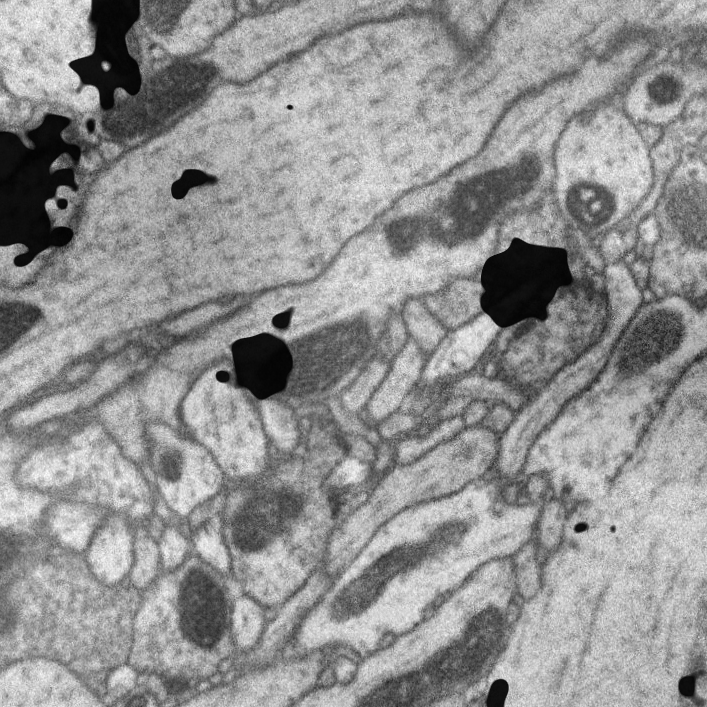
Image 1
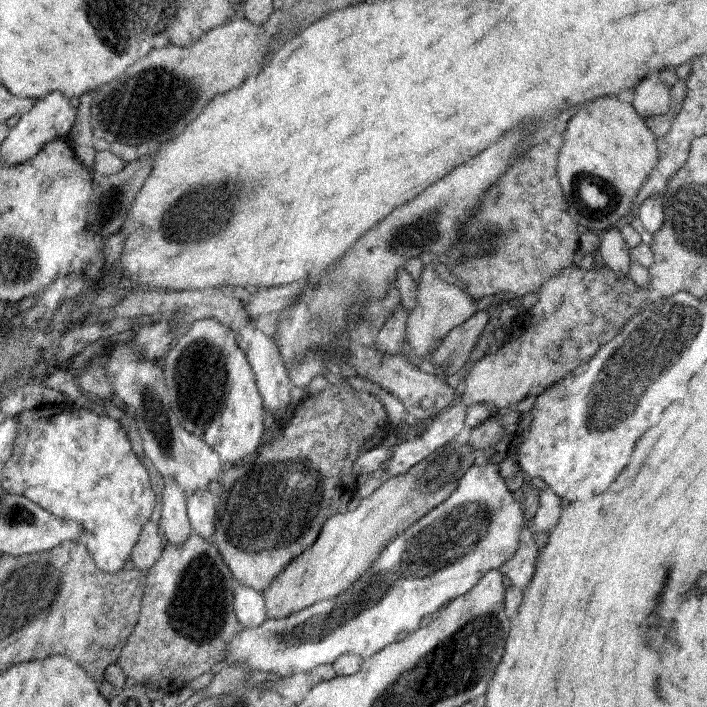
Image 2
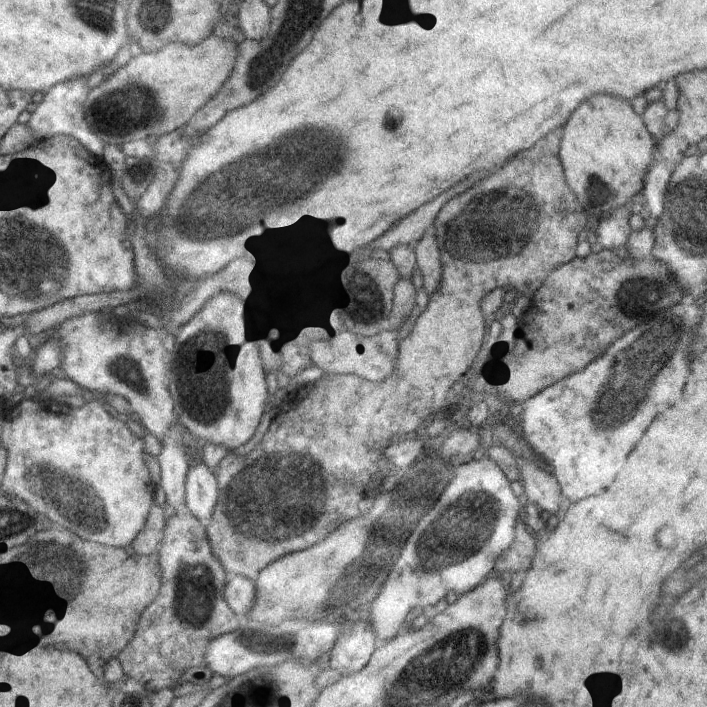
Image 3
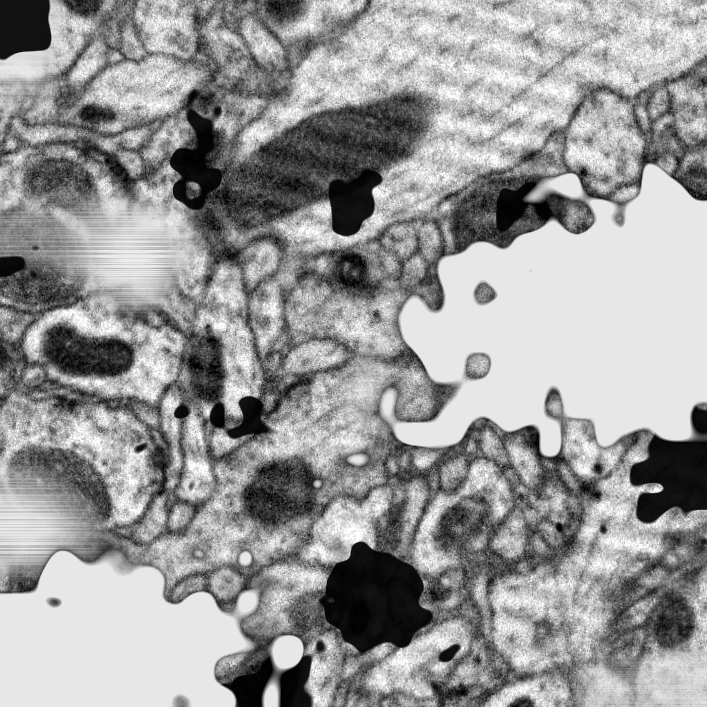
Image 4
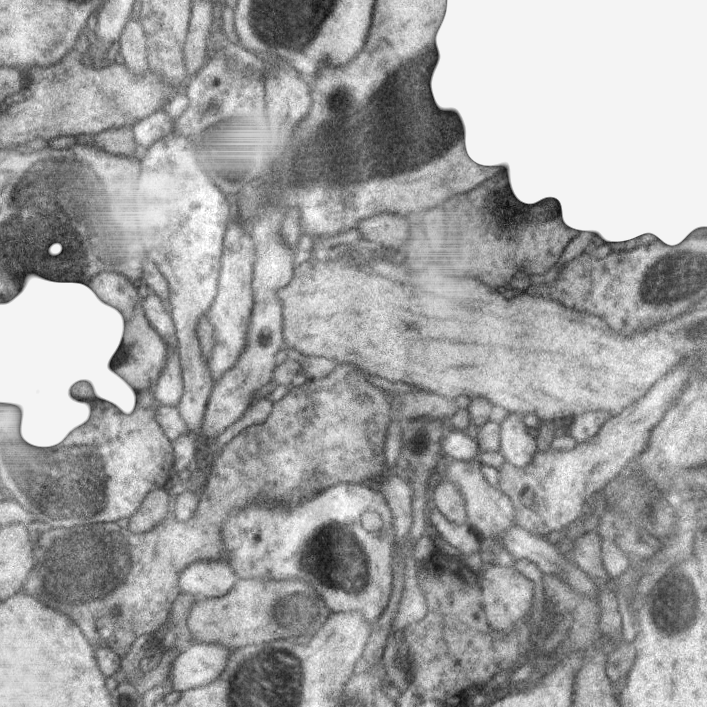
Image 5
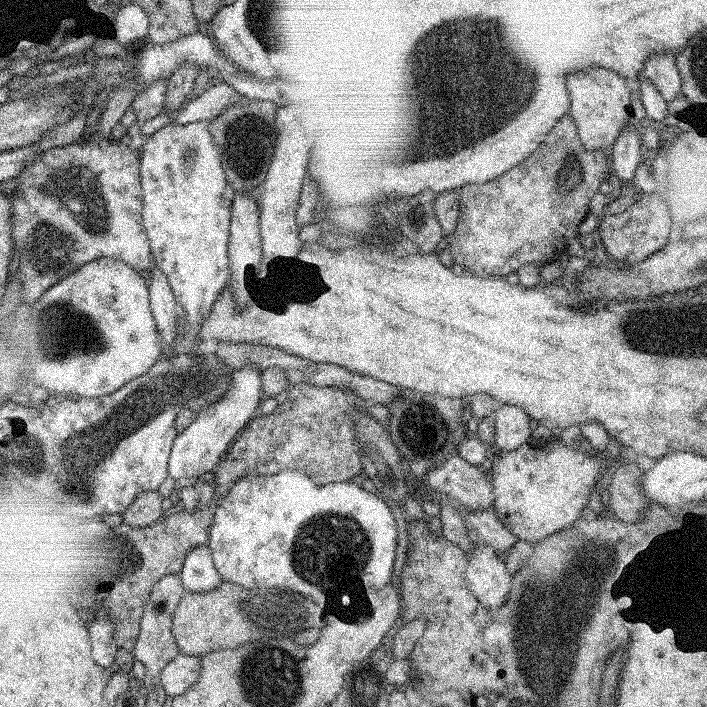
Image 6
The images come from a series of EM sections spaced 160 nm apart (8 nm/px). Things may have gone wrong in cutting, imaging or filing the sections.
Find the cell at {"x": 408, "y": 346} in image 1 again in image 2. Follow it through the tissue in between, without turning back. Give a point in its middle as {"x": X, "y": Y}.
{"x": 440, "y": 307}

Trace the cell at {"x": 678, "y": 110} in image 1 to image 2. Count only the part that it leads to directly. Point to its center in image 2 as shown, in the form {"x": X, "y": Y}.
{"x": 652, "y": 100}

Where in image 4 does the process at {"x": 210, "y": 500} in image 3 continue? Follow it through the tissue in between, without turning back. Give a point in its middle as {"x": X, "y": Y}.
{"x": 198, "y": 483}

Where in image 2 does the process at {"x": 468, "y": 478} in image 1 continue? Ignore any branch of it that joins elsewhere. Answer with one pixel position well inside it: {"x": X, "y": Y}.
{"x": 351, "y": 542}

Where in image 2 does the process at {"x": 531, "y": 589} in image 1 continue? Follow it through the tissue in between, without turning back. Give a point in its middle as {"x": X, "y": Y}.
{"x": 521, "y": 570}

